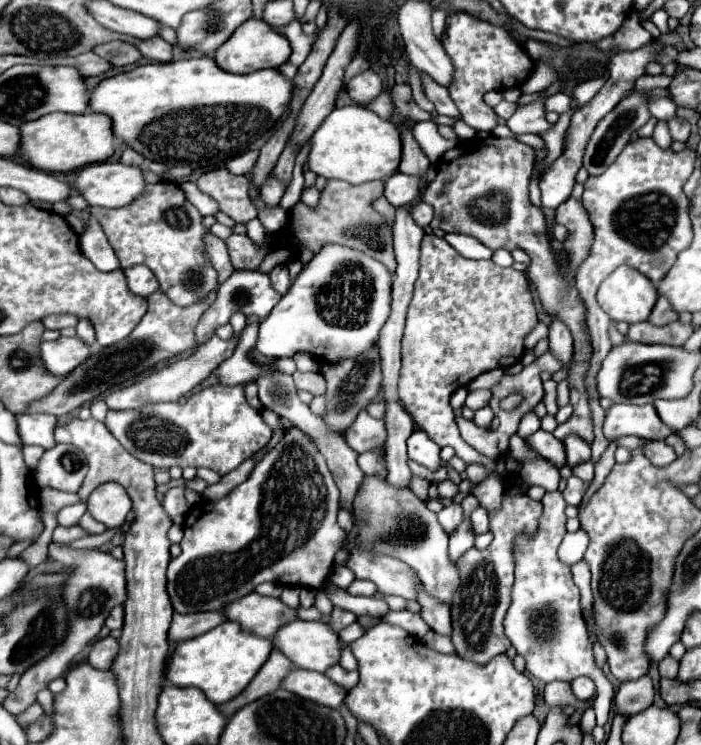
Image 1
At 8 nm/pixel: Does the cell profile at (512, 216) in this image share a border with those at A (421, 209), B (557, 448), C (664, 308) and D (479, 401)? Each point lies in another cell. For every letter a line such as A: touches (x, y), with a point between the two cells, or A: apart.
A: touches (432, 207)
B: touches (556, 437)
C: apart
D: apart

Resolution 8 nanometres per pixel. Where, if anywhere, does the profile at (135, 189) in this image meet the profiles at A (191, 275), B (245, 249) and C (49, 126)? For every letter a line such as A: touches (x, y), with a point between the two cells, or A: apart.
A: touches (125, 205)
B: apart
C: touches (95, 163)

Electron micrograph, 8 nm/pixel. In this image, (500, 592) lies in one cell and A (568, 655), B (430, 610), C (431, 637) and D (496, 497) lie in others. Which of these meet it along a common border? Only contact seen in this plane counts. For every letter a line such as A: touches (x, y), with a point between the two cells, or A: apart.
A: touches (513, 571)
B: touches (451, 621)
C: touches (453, 644)
D: touches (501, 505)

